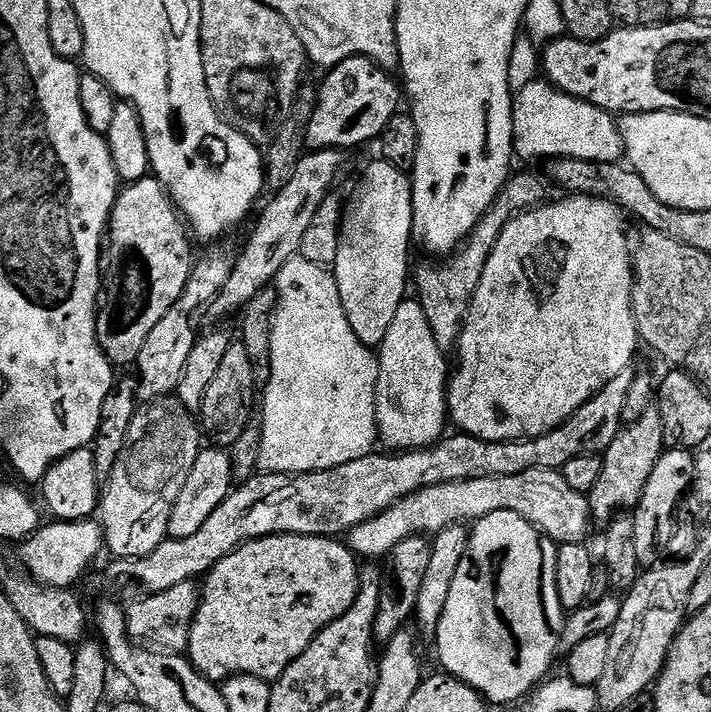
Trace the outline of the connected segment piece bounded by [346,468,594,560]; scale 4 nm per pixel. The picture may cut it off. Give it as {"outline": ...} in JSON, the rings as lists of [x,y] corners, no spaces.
{"outline":[[[531,468],[530,470],[522,470],[522,474],[446,482],[418,490],[404,500],[399,500],[397,504],[390,506],[382,514],[354,526],[351,532],[347,533],[346,543],[357,557],[364,559],[365,556],[368,560],[374,559],[375,556],[387,557],[406,538],[435,534],[446,530],[446,526],[475,522],[481,520],[486,514],[494,514],[495,512],[513,512],[526,518],[526,522],[530,522],[538,531],[543,532],[549,540],[556,541],[557,545],[585,543],[589,539],[587,537],[588,527],[593,527],[594,524],[587,495],[574,490],[566,482],[563,471],[555,468]]]}

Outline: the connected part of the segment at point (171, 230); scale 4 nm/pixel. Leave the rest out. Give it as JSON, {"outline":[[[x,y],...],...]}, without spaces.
{"outline":[[[151,174],[137,184],[121,187],[108,220],[106,240],[110,247],[106,252],[102,303],[96,313],[96,337],[113,365],[132,366],[142,354],[150,330],[166,318],[182,290],[186,290],[194,263],[194,240],[168,191]]]}

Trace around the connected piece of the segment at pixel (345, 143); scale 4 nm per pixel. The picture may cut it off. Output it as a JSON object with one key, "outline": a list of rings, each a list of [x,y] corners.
{"outline":[[[351,56],[336,64],[324,81],[319,81],[316,106],[308,123],[307,147],[312,150],[349,150],[359,144],[379,141],[390,118],[401,111],[402,88],[391,71],[380,68],[365,56]]]}

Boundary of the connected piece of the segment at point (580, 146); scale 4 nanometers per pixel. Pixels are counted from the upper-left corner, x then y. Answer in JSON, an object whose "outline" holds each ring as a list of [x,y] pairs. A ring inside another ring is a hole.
{"outline":[[[544,78],[530,82],[530,86],[515,93],[512,101],[512,147],[519,159],[521,156],[524,160],[541,160],[541,162],[556,157],[558,159],[584,159],[586,162],[615,164],[624,156],[620,125],[613,113],[606,112],[603,108],[594,106],[585,100],[580,100],[577,96],[561,92]]]}

